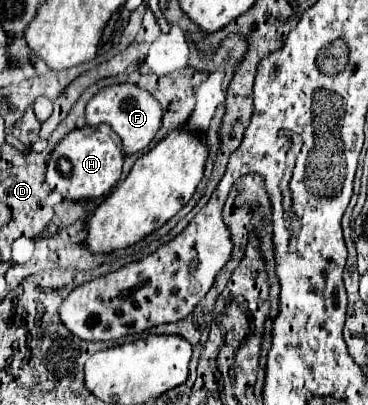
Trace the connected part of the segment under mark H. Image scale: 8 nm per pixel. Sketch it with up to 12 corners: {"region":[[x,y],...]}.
{"region":[[111,125],[63,137],[47,185],[69,201],[107,195],[123,149]]}

